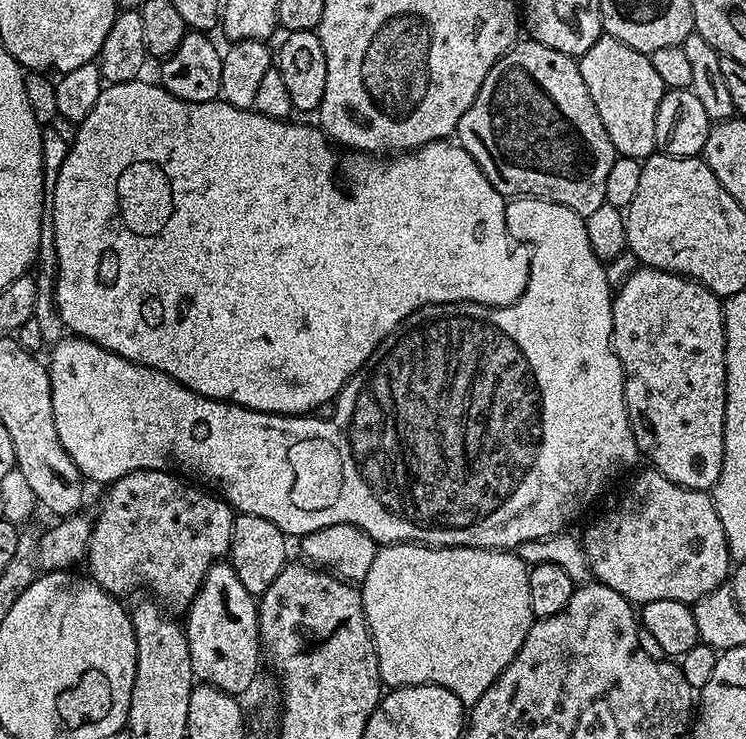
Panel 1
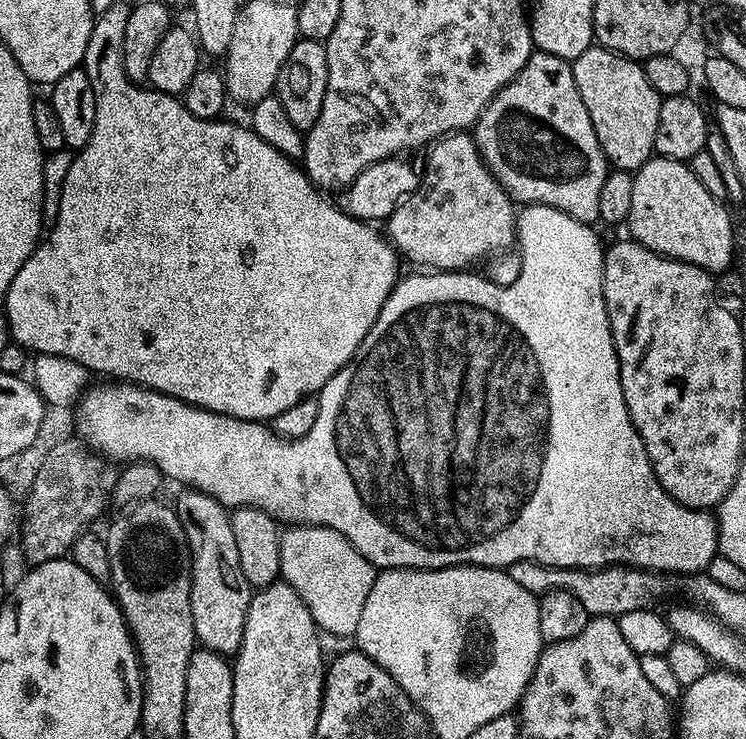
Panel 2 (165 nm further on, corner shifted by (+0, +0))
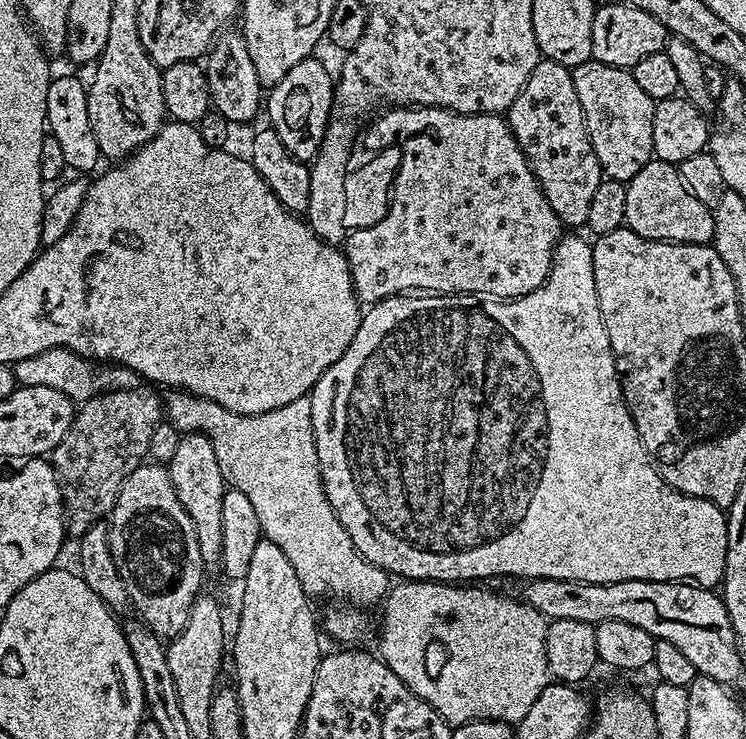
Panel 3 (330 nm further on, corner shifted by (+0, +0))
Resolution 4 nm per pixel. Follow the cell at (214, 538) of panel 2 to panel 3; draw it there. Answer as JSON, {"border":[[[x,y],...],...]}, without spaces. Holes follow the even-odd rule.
{"border":[[[201,432],[181,435],[178,450],[166,467],[170,482],[174,482],[174,494],[178,494],[178,502],[182,502],[182,510],[186,510],[186,514],[190,514],[190,522],[194,522],[194,534],[198,534],[198,550],[202,550],[205,565],[219,565],[222,554],[222,498],[226,485],[210,438]]]}

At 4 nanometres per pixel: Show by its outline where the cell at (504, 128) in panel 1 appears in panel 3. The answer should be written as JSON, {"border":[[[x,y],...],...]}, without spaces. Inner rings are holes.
{"border":[[[541,58],[530,78],[526,78],[518,98],[508,107],[506,119],[561,225],[583,229],[590,218],[590,198],[598,190],[602,173],[584,125],[582,102],[578,102],[578,93],[574,91],[572,69]]]}

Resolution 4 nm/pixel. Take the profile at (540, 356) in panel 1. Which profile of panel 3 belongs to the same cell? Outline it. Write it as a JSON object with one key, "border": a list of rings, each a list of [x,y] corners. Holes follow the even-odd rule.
{"border":[[[568,234],[568,235],[565,235],[565,236],[564,236],[564,237],[563,237],[563,238],[562,238],[562,239],[561,239],[561,240],[560,240],[560,241],[558,241],[558,243],[556,243],[556,253],[555,253],[555,254],[554,254],[554,258],[553,258],[553,259],[552,259],[552,269],[551,269],[551,270],[550,270],[550,274],[549,274],[549,275],[548,275],[548,277],[547,277],[547,278],[546,278],[546,282],[542,282],[542,286],[538,286],[538,290],[534,290],[534,291],[533,291],[533,292],[531,292],[531,293],[530,293],[530,294],[526,294],[526,295],[525,295],[525,296],[520,296],[520,297],[518,297],[518,299],[516,299],[516,300],[497,300],[497,299],[495,299],[495,298],[481,298],[481,297],[479,297],[479,296],[473,296],[473,295],[471,295],[471,294],[457,294],[457,295],[454,295],[454,296],[441,296],[441,295],[439,295],[439,294],[405,294],[405,295],[402,295],[402,296],[391,296],[391,297],[390,297],[390,298],[386,298],[386,299],[385,299],[385,300],[379,300],[379,302],[378,302],[378,303],[376,303],[376,304],[374,304],[374,305],[371,305],[371,307],[369,307],[369,308],[368,308],[368,309],[367,309],[367,311],[365,311],[365,312],[364,312],[364,313],[363,313],[363,315],[361,315],[361,318],[360,318],[360,325],[359,325],[359,326],[358,326],[358,334],[354,334],[354,342],[350,342],[350,346],[349,346],[349,347],[348,347],[348,349],[347,349],[347,350],[346,350],[346,354],[342,354],[342,358],[338,358],[338,362],[334,362],[334,366],[330,366],[330,370],[326,370],[326,371],[325,371],[325,372],[324,372],[324,373],[323,373],[323,374],[322,374],[322,378],[321,378],[321,379],[320,379],[320,380],[319,380],[319,382],[317,382],[317,383],[316,383],[316,385],[315,385],[315,386],[314,386],[314,387],[312,387],[312,390],[311,390],[311,393],[310,393],[310,395],[311,395],[311,397],[312,397],[312,429],[313,429],[313,430],[314,430],[314,434],[315,434],[315,435],[316,435],[316,449],[317,449],[317,450],[318,450],[318,462],[319,462],[319,463],[320,463],[320,477],[321,477],[321,478],[322,478],[322,482],[323,482],[323,483],[324,483],[324,489],[325,489],[325,490],[326,490],[326,498],[330,498],[330,506],[331,506],[331,507],[332,507],[332,509],[333,509],[333,510],[334,510],[334,514],[338,514],[338,522],[342,522],[342,526],[343,526],[343,527],[344,527],[344,529],[345,529],[345,530],[346,530],[346,534],[350,534],[350,542],[354,542],[354,546],[355,546],[355,547],[356,547],[356,549],[357,549],[357,550],[358,550],[358,554],[362,554],[362,558],[366,558],[366,559],[367,559],[367,560],[369,560],[369,561],[370,561],[370,562],[374,562],[374,566],[378,566],[378,567],[379,567],[379,568],[380,568],[380,569],[382,569],[382,571],[384,571],[384,572],[387,572],[387,573],[389,573],[389,574],[391,574],[391,575],[392,575],[392,576],[393,576],[393,577],[396,577],[396,576],[400,576],[400,577],[396,577],[396,578],[403,578],[403,579],[404,579],[404,580],[405,580],[405,581],[410,581],[410,580],[435,580],[435,581],[437,581],[437,582],[488,582],[488,579],[490,579],[490,578],[491,578],[491,576],[524,576],[524,577],[523,577],[523,578],[531,578],[531,579],[534,579],[534,580],[541,580],[541,579],[542,579],[542,578],[554,578],[554,579],[555,579],[555,580],[577,580],[577,581],[578,581],[578,582],[594,582],[594,583],[595,583],[595,584],[605,584],[605,583],[606,583],[606,582],[622,582],[622,581],[623,581],[623,580],[653,580],[653,581],[654,581],[654,582],[662,582],[662,583],[663,583],[663,584],[666,584],[666,583],[669,583],[669,582],[691,582],[691,583],[693,583],[693,584],[699,584],[699,585],[700,585],[700,587],[701,587],[701,588],[710,588],[710,589],[715,589],[715,588],[716,588],[716,587],[717,587],[717,585],[719,585],[719,584],[720,584],[720,583],[721,583],[721,581],[723,581],[723,579],[724,579],[724,567],[725,567],[725,566],[726,566],[726,534],[727,534],[727,533],[728,533],[728,518],[727,518],[727,515],[726,515],[726,512],[725,512],[725,509],[723,509],[723,508],[719,508],[719,507],[718,507],[718,506],[717,506],[717,505],[716,505],[716,504],[712,504],[712,503],[711,503],[711,502],[709,502],[709,501],[708,501],[708,500],[703,500],[703,499],[702,499],[702,498],[694,498],[694,497],[693,497],[693,496],[687,496],[687,495],[686,495],[686,494],[682,494],[682,493],[681,493],[681,492],[679,492],[679,490],[677,490],[677,488],[671,488],[671,487],[670,487],[670,485],[668,485],[668,483],[666,483],[666,481],[664,481],[664,480],[663,480],[663,479],[662,479],[662,477],[660,477],[660,472],[659,472],[659,470],[658,470],[658,469],[656,469],[656,466],[655,466],[655,464],[653,464],[653,462],[652,462],[652,458],[651,458],[651,456],[649,456],[649,455],[648,455],[648,452],[647,452],[647,451],[646,451],[646,449],[645,449],[645,448],[644,448],[644,447],[643,447],[643,446],[642,446],[642,442],[641,442],[641,441],[640,441],[640,435],[639,435],[639,434],[638,434],[638,430],[637,430],[637,429],[636,429],[636,427],[635,427],[635,426],[634,426],[634,422],[633,422],[633,421],[632,421],[632,415],[630,415],[630,414],[629,414],[629,412],[628,412],[628,407],[627,407],[627,406],[626,406],[626,402],[625,402],[625,401],[624,401],[624,391],[623,391],[623,390],[621,390],[621,388],[620,388],[620,376],[619,376],[619,375],[618,375],[618,373],[617,373],[617,372],[616,372],[616,363],[615,363],[615,362],[614,362],[614,354],[613,354],[613,353],[612,353],[612,351],[611,351],[611,350],[610,350],[610,338],[609,338],[609,337],[608,337],[608,335],[607,335],[607,334],[606,334],[606,326],[605,326],[605,325],[604,325],[604,323],[603,323],[603,322],[602,322],[602,310],[601,310],[601,309],[600,309],[600,307],[599,307],[599,306],[598,306],[598,294],[597,294],[597,293],[596,293],[596,291],[595,291],[595,290],[594,290],[594,258],[593,258],[593,257],[592,257],[592,244],[591,244],[591,243],[589,243],[589,241],[587,241],[587,242],[586,242],[586,241],[584,241],[584,240],[583,240],[583,238],[582,238],[582,237],[580,237],[580,234]]]}

